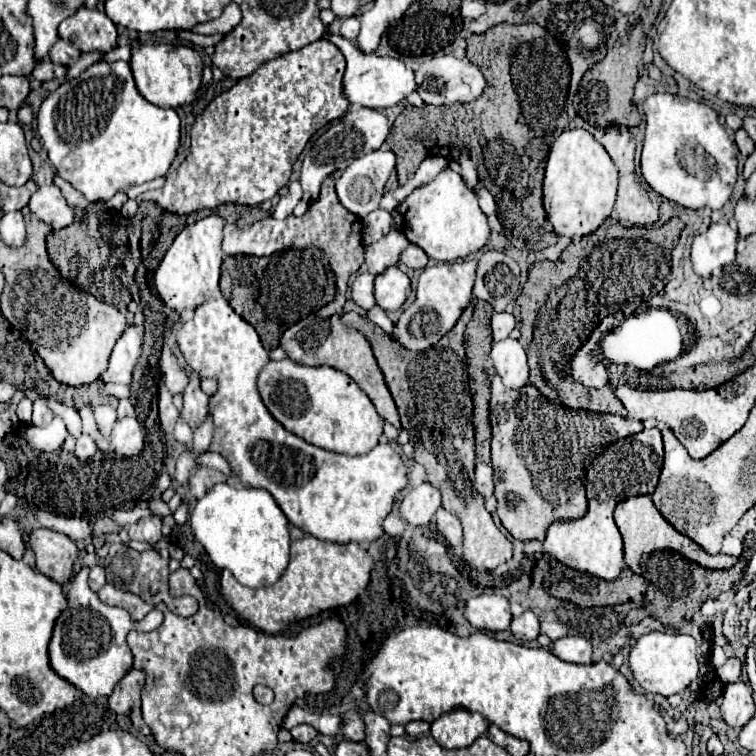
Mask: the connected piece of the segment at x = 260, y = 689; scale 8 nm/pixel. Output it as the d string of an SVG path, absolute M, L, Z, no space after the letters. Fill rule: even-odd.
M255 686L253 688L253 696L261 704L271 704L273 702L273 690L267 688L267 686Z

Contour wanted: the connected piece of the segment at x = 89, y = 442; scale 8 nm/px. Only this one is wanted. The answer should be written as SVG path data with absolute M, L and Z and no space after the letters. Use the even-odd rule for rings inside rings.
M83 434L81 438L77 438L75 456L77 456L81 462L85 462L87 458L91 458L95 452L97 452L97 444L95 444L95 440L93 440L89 434Z

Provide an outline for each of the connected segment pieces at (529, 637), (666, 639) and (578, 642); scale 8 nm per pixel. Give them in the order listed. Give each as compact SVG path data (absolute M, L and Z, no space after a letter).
M523 612L519 618L513 618L511 622L511 632L513 636L517 638L517 634L527 640L527 642L535 642L537 636L541 634L539 632L539 618L533 614L533 612Z
M667 629L664 632L649 632L637 640L637 644L629 652L629 668L635 680L647 694L673 696L683 692L699 672L697 656L695 656L695 640L687 634Z
M565 636L555 640L551 652L565 662L589 664L591 662L591 642L583 636Z

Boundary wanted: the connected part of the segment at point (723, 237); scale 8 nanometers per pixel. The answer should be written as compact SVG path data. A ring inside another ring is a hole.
M715 222L707 232L697 234L691 244L693 270L705 278L713 270L731 264L735 260L737 236L737 230L729 222Z

